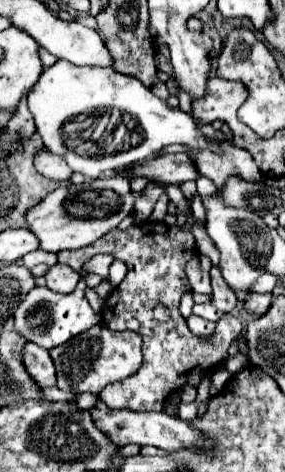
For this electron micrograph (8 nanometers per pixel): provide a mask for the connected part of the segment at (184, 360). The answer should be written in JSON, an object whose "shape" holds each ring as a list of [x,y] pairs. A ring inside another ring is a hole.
{"shape":[[[185,215],[177,217],[177,223],[168,227],[165,223],[148,223],[148,232],[140,226],[131,226],[125,231],[113,229],[109,235],[103,235],[97,243],[81,247],[77,251],[59,251],[57,263],[69,265],[73,271],[81,267],[97,253],[113,255],[127,263],[129,273],[119,287],[111,291],[101,311],[103,323],[111,331],[135,331],[143,339],[143,365],[141,369],[109,387],[105,387],[97,397],[109,409],[131,409],[131,411],[161,411],[163,403],[173,391],[183,385],[199,387],[203,375],[193,375],[201,371],[215,369],[227,357],[231,341],[242,333],[243,325],[237,317],[227,313],[217,321],[215,333],[208,339],[197,339],[191,335],[186,320],[180,314],[181,297],[191,291],[191,283],[185,273],[185,265],[191,257],[197,255],[195,237],[191,233],[189,221]]]}

